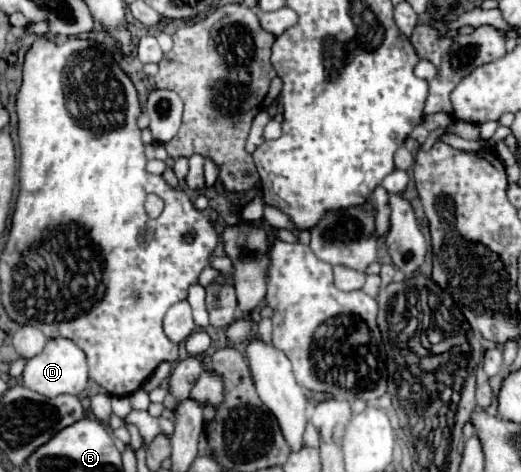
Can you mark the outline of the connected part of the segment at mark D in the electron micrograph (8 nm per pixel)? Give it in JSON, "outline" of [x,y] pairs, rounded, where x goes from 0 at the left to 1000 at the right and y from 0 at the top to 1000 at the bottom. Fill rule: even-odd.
{"outline":[[[96,718],[84,731],[84,744],[54,761],[54,773],[42,790],[46,816],[84,841],[111,841],[119,833],[154,837],[169,816],[169,769],[161,744],[134,718]]]}

